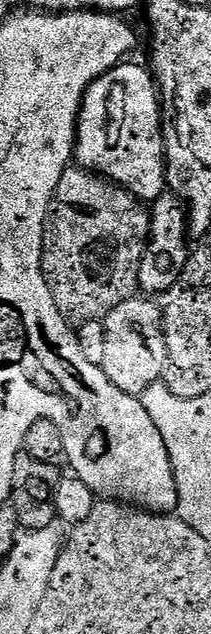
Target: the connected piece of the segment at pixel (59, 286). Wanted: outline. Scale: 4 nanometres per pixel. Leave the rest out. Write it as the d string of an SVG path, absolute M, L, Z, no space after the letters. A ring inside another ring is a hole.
M67 167L54 191L50 214L42 239L42 273L50 287L56 310L71 325L105 321L116 306L135 299L138 275L146 241L150 239L150 214L147 205L125 188L81 167Z

